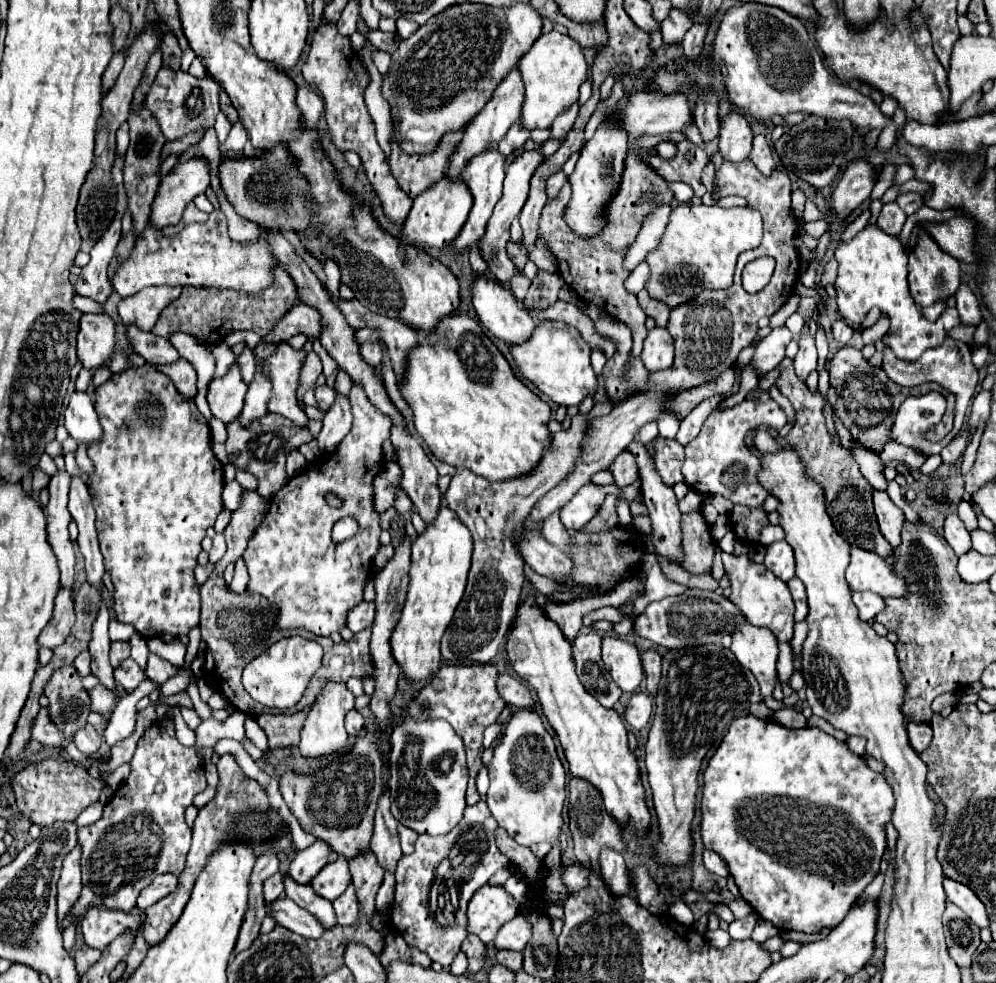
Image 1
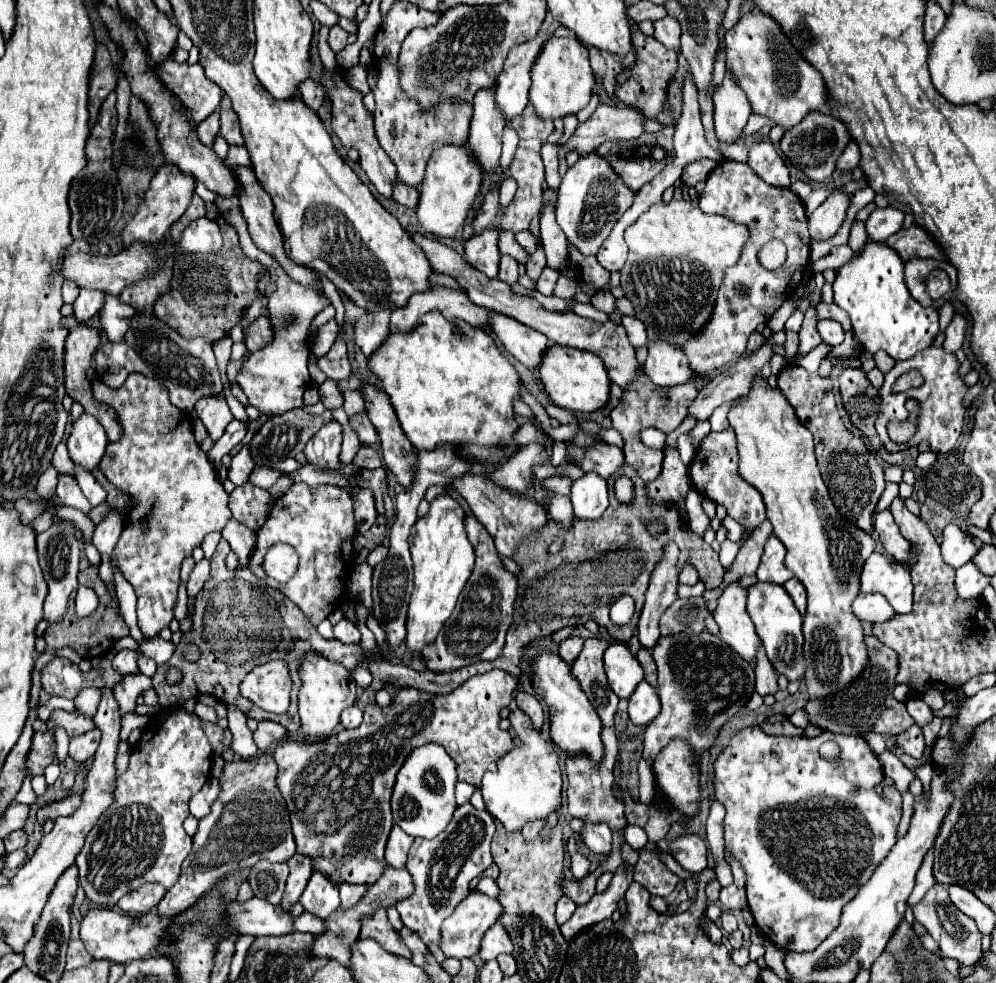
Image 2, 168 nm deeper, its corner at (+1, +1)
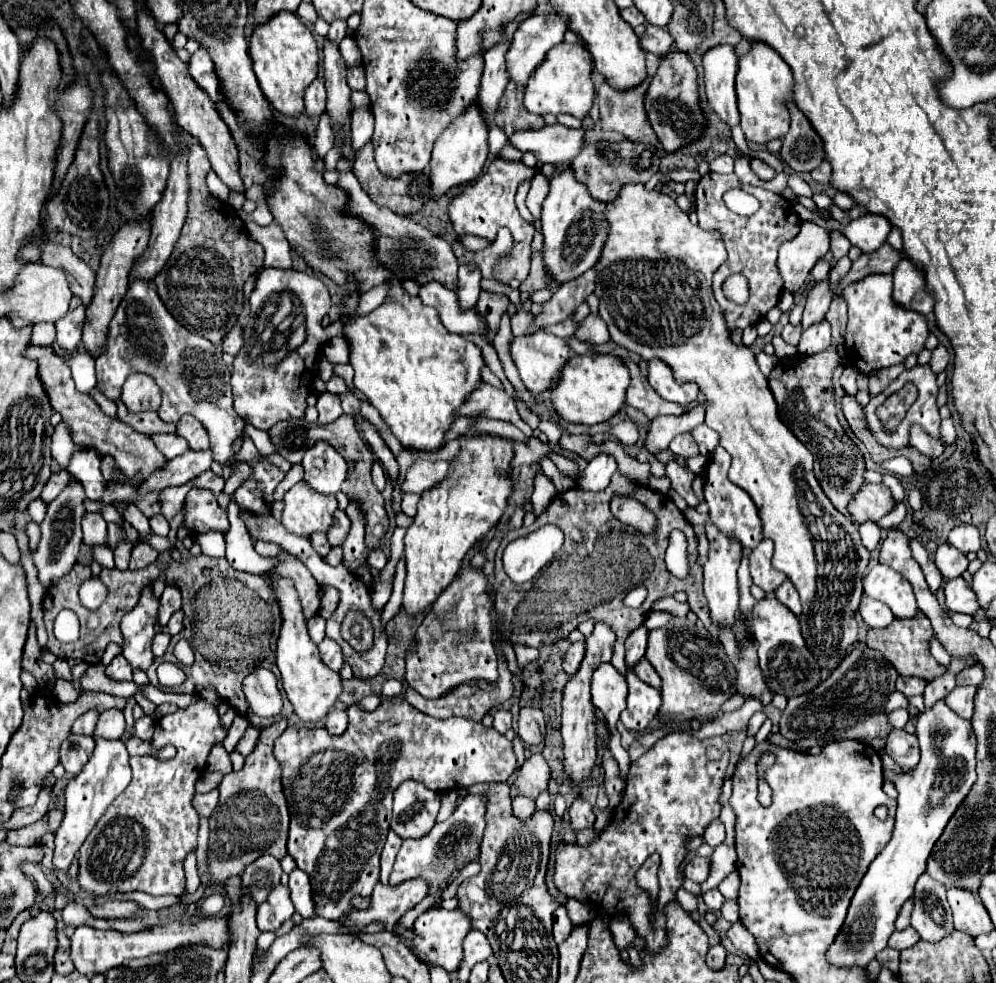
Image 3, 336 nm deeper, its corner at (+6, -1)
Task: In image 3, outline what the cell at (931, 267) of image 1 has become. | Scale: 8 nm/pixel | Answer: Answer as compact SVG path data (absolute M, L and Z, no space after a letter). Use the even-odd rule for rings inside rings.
M902 258L892 272L894 278L894 300L910 310L920 314L930 314L934 310L934 296L926 288L926 278L922 268L912 264L908 258Z

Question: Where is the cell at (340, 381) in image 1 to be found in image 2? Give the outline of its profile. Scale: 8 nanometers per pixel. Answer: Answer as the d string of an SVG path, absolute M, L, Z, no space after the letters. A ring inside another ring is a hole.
M347 390L347 392L343 392L343 396L345 396L343 410L347 412L347 416L355 416L355 414L359 414L361 410L365 412L365 398L363 398L359 392Z

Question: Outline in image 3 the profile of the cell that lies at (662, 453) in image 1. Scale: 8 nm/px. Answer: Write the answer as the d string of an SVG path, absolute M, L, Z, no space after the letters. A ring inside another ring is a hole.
M668 462L666 464L666 474L668 478L672 480L672 490L676 494L680 494L688 506L698 506L698 498L694 496L692 492L692 480L694 480L694 474L688 470L688 468L682 468L678 466L676 462Z

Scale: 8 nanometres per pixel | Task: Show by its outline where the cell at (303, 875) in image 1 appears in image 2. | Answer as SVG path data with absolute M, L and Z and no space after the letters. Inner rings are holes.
M293 854L287 864L291 868L291 874L289 874L287 888L283 892L283 898L281 898L279 906L285 912L291 912L293 904L299 902L299 896L303 894L303 888L307 886L307 880L309 880L313 868L311 868L311 860L307 860L307 856L303 856L303 854Z

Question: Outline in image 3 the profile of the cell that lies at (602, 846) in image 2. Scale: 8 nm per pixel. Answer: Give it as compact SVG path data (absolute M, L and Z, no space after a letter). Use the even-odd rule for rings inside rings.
M576 798L574 804L568 810L570 814L570 826L574 832L582 832L586 828L594 828L596 816L592 812L592 806L584 798Z

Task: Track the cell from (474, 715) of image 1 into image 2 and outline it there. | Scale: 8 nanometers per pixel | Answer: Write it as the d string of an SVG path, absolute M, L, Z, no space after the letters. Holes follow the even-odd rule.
M491 670L483 676L475 676L461 684L455 692L447 696L431 696L415 688L401 688L393 702L385 708L377 704L367 704L363 710L363 724L355 730L341 730L323 742L283 742L275 748L273 756L279 766L277 786L287 802L291 814L293 836L297 850L311 858L313 868L323 872L335 886L339 884L373 884L383 874L385 844L393 828L391 816L391 794L399 768L409 758L409 754L423 744L441 744L447 754L457 764L457 778L461 782L479 788L485 772L495 772L497 762L515 748L509 732L499 728L499 710L509 706L513 692L517 688L517 678L507 672Z

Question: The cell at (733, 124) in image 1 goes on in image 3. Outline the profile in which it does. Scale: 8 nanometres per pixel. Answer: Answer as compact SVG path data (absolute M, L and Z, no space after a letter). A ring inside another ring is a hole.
M716 46L704 54L704 84L708 104L730 128L740 124L734 90L736 72L738 58L734 54L734 46Z

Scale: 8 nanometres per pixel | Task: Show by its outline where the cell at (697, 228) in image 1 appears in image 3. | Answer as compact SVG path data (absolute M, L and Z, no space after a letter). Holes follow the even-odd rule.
M644 184L624 186L622 194L614 202L608 202L606 218L610 222L610 236L598 262L594 290L600 300L600 318L608 324L608 332L616 344L630 348L644 360L662 358L674 370L678 382L696 382L706 394L706 424L720 434L720 444L732 456L728 478L744 488L758 506L762 536L774 542L772 566L784 572L800 594L804 608L800 626L806 648L824 672L832 672L846 656L848 646L858 640L856 610L862 598L862 578L870 562L870 552L862 546L858 526L834 510L822 492L812 472L812 452L778 418L778 406L752 350L736 346L730 340L722 310L712 294L712 274L728 258L722 234L692 224L688 214L668 194L646 192Z

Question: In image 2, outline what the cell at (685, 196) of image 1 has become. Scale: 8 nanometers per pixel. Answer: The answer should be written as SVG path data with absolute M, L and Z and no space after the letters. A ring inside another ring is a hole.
M591 154L579 158L575 166L567 170L563 176L559 196L557 196L557 224L565 232L569 244L573 244L583 256L597 254L605 238L611 234L615 222L623 216L623 212L633 202L635 192L631 192L615 172L607 160Z

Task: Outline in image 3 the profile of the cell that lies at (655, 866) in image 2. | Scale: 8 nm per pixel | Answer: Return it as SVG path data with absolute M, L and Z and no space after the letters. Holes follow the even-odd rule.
M680 888L678 890L678 894L676 894L676 898L678 898L678 902L680 902L680 906L686 910L686 912L694 912L696 910L696 896L694 894L690 894L690 892L686 892L684 888Z

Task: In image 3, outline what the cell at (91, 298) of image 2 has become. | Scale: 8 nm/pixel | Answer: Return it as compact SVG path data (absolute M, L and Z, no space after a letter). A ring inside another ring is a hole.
M80 304L78 308L68 310L68 314L56 322L56 334L58 334L56 338L62 350L72 350L78 346L82 338L84 318L86 318L86 308Z

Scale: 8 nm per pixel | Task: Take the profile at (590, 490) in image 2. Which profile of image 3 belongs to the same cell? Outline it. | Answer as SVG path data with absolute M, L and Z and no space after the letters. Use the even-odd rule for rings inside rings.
M598 454L588 462L588 466L586 466L582 478L576 482L576 486L584 492L598 494L608 486L616 468L618 468L616 460L610 454Z

